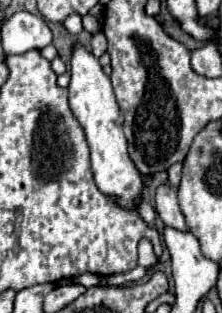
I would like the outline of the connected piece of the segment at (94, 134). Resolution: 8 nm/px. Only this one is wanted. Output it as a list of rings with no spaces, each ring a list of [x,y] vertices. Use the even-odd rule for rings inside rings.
[[[73,44],[71,54],[71,84],[69,84],[69,108],[85,132],[89,150],[91,150],[91,170],[95,184],[103,194],[115,196],[117,202],[125,208],[137,206],[141,202],[143,176],[131,164],[127,154],[127,140],[123,136],[123,116],[113,94],[109,76],[105,76],[99,60],[87,52],[81,44]]]

